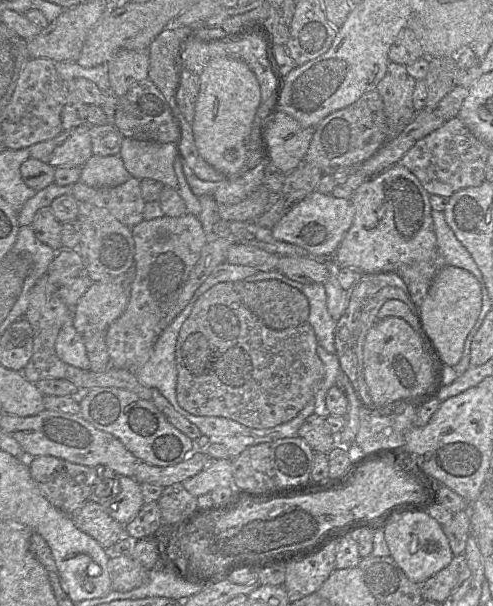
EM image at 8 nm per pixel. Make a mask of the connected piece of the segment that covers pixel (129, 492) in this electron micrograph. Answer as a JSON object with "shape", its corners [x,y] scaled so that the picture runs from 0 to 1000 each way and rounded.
{"shape":[[[239,785],[239,815],[207,832],[211,842],[237,861],[256,866],[294,832],[284,797],[270,787]]]}

